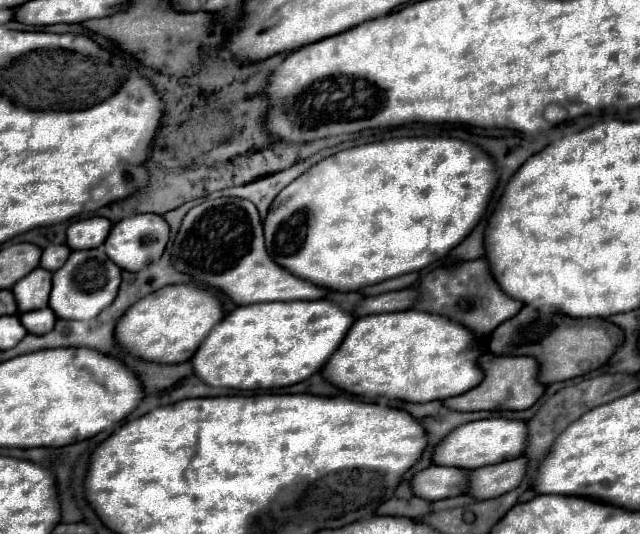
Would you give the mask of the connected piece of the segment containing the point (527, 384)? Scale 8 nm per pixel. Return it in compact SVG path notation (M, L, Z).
M485 353L479 359L481 369L485 371L485 379L471 391L449 397L443 403L453 411L521 411L529 409L545 391L545 385L539 381L539 363L533 357L497 357L493 353Z

